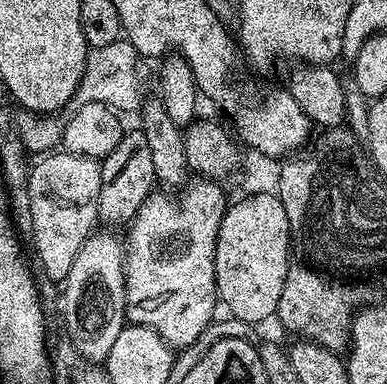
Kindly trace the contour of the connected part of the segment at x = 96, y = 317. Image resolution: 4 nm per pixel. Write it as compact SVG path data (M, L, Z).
M94 232L83 243L79 255L75 255L75 263L65 276L65 329L69 332L72 348L87 361L103 363L111 351L115 339L119 339L119 331L124 329L125 320L125 250L122 242L117 242L109 233Z

